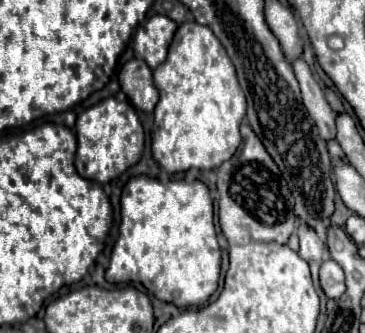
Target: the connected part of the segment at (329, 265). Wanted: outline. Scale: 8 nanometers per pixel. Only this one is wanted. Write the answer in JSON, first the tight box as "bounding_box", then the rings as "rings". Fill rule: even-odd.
{"bounding_box":[320,258,346,300],"rings":[[[326,258],[320,268],[320,286],[330,300],[338,300],[346,290],[344,272],[332,258]]]}

